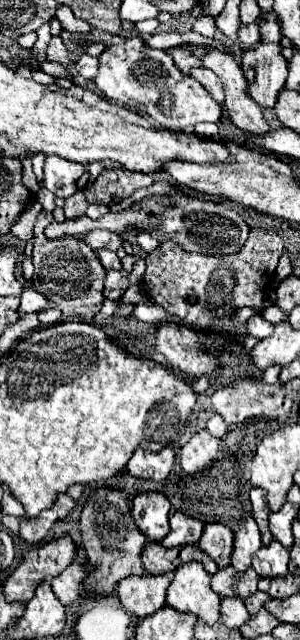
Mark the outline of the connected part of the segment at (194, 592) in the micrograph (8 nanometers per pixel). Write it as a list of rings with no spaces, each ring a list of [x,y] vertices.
[[[188,562],[174,572],[166,604],[178,612],[190,612],[212,624],[220,618],[220,596],[210,588],[210,574],[200,562]]]

